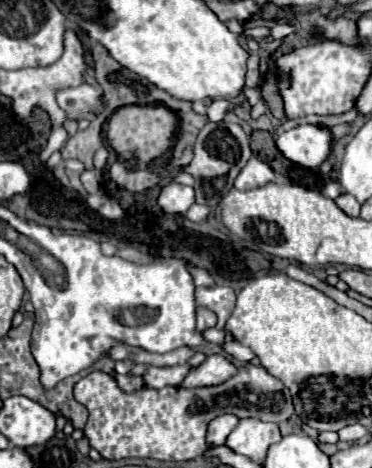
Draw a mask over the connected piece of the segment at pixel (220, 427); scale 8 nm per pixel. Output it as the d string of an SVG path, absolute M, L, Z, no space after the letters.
M222 413L218 415L210 427L208 427L208 435L206 435L206 443L208 445L224 445L226 437L230 435L230 431L238 425L238 417L232 413Z

